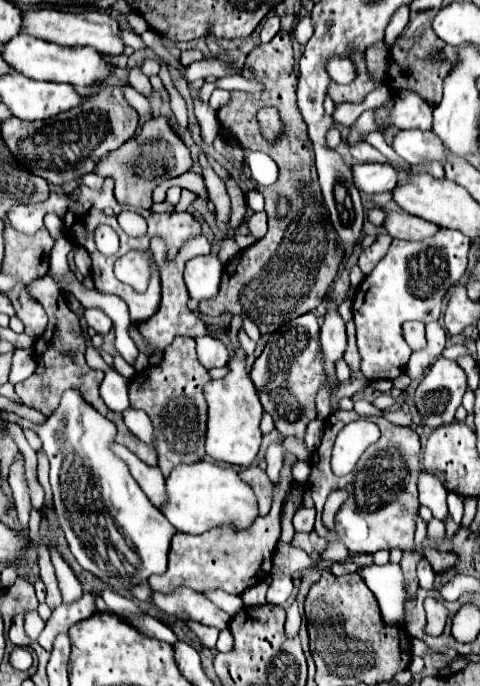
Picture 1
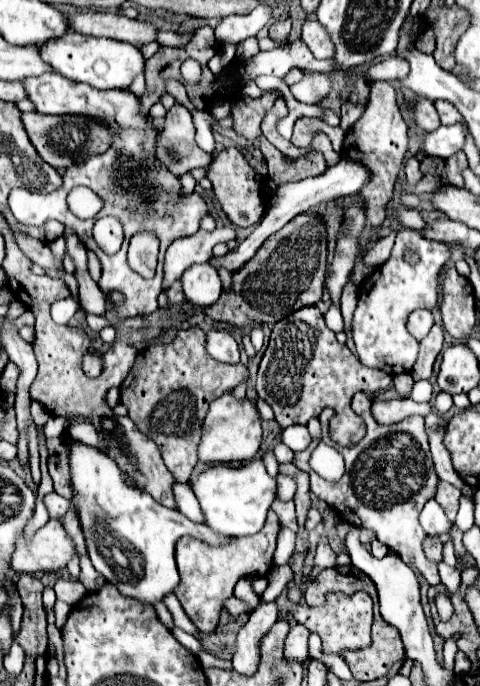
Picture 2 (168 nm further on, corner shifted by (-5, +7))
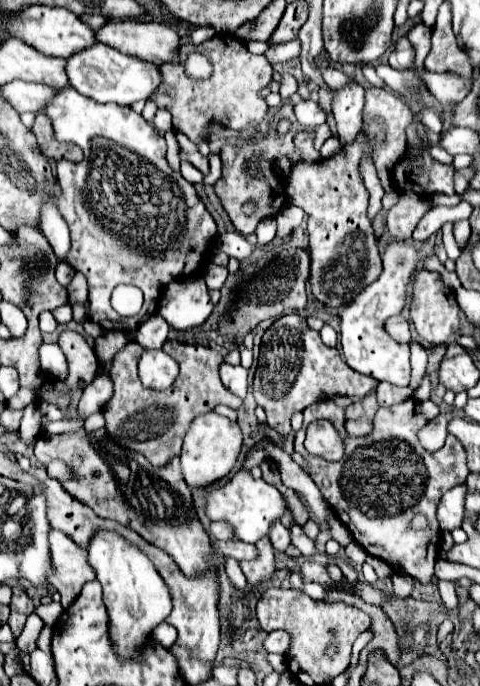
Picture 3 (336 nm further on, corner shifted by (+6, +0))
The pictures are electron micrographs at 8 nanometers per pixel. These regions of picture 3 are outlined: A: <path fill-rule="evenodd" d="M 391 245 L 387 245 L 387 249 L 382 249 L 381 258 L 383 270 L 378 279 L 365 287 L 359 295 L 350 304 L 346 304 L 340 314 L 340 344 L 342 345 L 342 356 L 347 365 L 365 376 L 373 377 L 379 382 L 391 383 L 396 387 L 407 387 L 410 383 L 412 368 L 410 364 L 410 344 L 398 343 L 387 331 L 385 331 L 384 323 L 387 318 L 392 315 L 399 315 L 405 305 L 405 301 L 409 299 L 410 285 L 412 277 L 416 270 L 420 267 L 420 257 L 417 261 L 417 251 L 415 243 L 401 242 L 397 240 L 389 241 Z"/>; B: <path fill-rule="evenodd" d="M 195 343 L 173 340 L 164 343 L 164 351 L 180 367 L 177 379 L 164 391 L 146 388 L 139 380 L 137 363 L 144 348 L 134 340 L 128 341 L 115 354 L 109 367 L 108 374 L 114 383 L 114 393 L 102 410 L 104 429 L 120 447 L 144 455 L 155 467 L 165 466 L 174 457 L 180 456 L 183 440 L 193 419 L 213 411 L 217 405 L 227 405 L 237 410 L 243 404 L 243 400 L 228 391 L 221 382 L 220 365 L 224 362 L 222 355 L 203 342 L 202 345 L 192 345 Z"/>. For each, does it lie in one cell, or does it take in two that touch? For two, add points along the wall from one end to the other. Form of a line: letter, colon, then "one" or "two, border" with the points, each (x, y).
A: one
B: one

